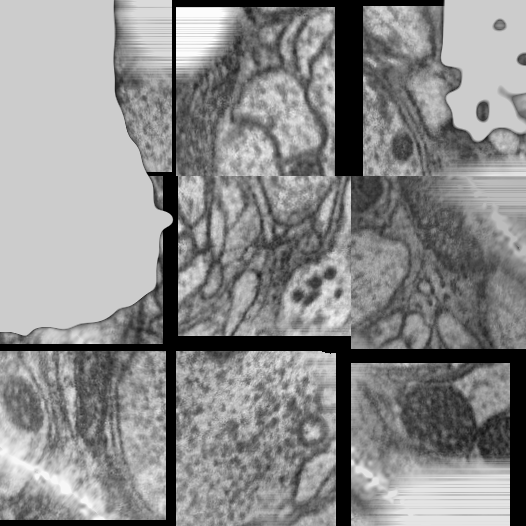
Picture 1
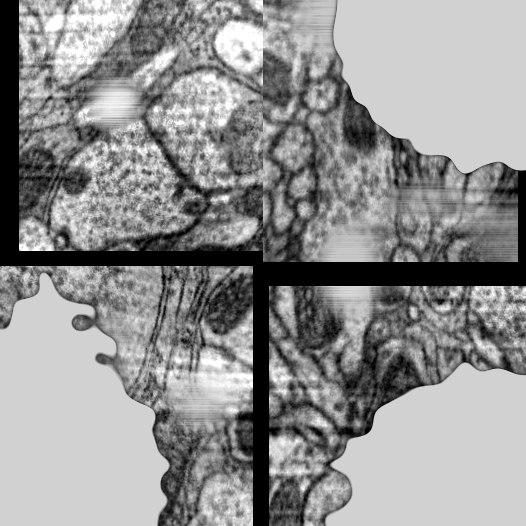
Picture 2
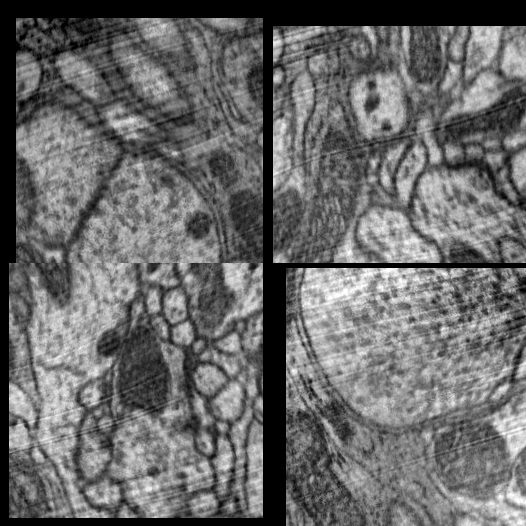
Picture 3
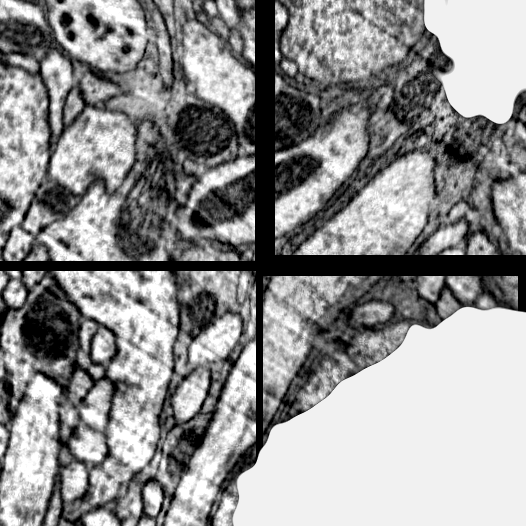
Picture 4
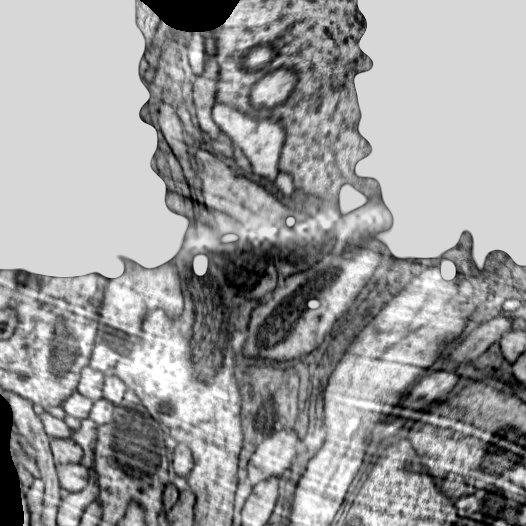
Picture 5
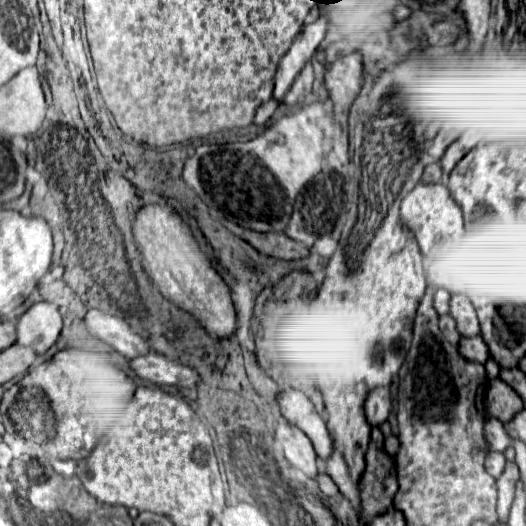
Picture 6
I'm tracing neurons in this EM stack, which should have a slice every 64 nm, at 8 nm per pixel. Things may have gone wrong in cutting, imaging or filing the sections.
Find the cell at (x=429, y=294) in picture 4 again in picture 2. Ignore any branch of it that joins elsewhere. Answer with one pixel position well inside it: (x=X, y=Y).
(x=245, y=46)

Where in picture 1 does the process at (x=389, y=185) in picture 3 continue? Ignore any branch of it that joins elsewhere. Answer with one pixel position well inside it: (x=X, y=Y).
(x=285, y=47)

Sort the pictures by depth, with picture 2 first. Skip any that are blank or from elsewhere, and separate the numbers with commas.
2, 6, 3, 1, 5, 4

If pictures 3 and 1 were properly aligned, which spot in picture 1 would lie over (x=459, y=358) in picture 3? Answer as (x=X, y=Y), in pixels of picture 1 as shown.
(x=248, y=472)

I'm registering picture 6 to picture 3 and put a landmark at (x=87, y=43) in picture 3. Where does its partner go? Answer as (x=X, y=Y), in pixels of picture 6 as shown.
(x=115, y=296)

